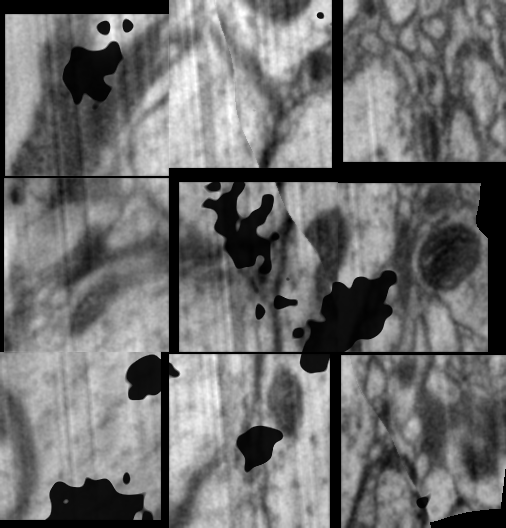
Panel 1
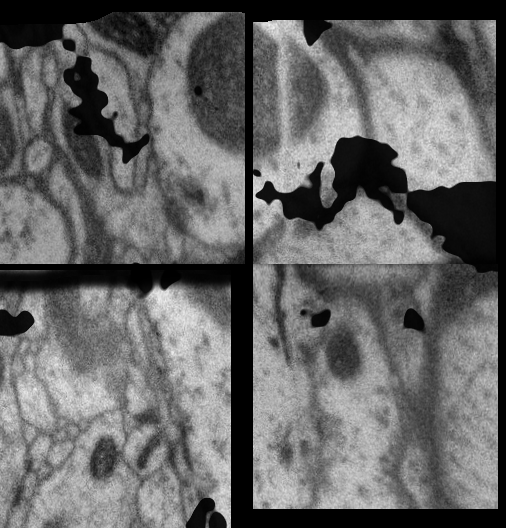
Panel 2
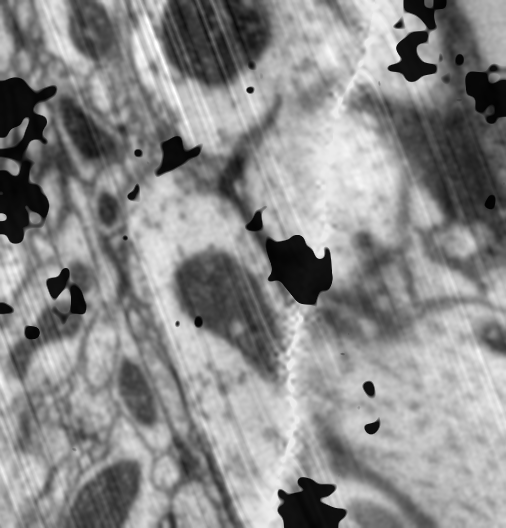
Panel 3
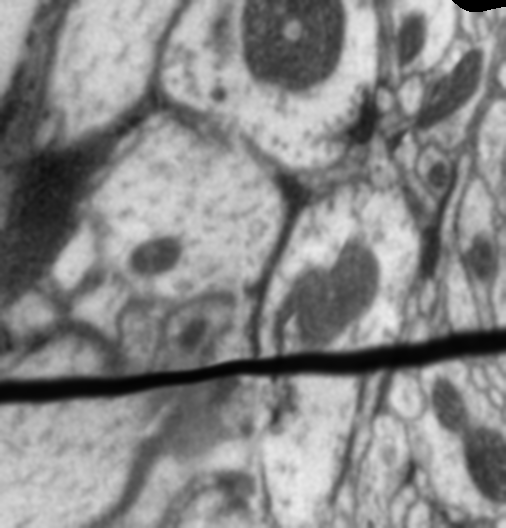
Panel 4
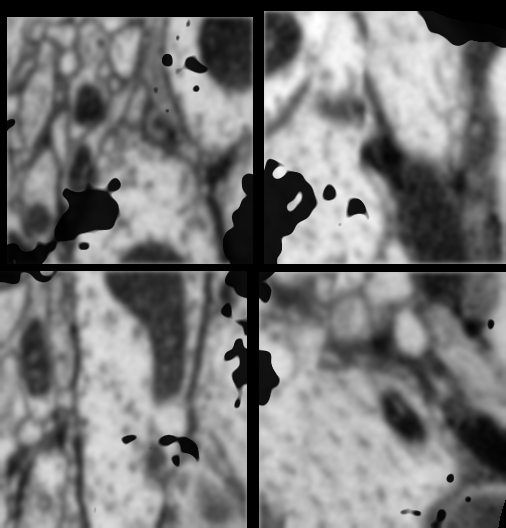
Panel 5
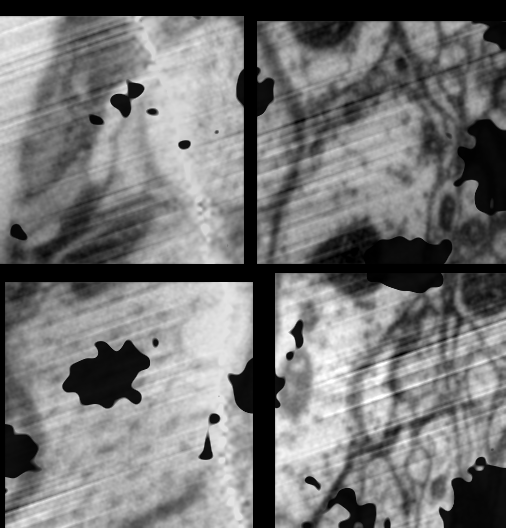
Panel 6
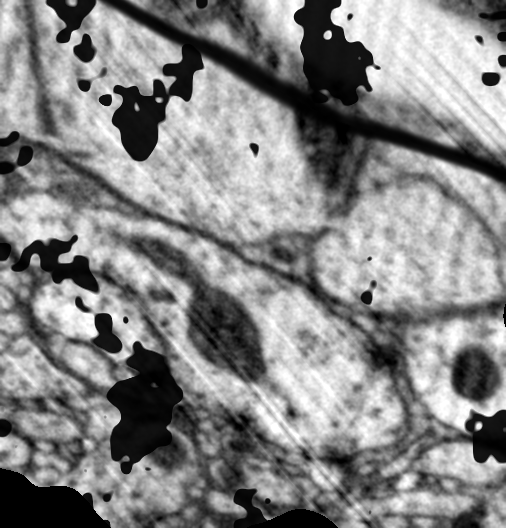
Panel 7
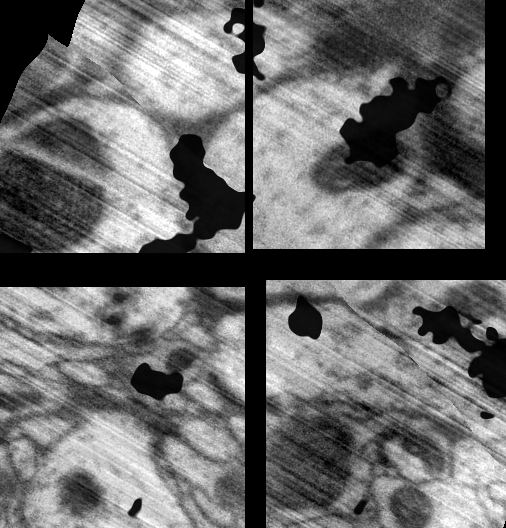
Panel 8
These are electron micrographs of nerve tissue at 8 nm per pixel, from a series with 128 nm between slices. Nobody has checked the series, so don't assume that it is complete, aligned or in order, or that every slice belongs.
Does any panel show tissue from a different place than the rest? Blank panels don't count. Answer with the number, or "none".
none

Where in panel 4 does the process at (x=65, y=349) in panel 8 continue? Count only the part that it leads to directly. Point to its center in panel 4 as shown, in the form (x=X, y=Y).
(x=425, y=21)

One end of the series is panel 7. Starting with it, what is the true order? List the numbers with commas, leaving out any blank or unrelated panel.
7, 6, 1, 5, 3, 4, 2, 8

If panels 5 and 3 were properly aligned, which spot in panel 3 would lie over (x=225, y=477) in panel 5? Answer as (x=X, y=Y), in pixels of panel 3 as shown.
(x=348, y=474)

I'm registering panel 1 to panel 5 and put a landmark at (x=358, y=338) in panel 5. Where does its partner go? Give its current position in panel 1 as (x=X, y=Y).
(x=123, y=267)

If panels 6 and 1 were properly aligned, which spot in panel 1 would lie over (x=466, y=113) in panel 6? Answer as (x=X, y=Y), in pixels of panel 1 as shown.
(x=453, y=53)

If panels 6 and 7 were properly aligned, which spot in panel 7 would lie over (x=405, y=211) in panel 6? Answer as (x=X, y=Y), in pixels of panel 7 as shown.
(x=265, y=399)

